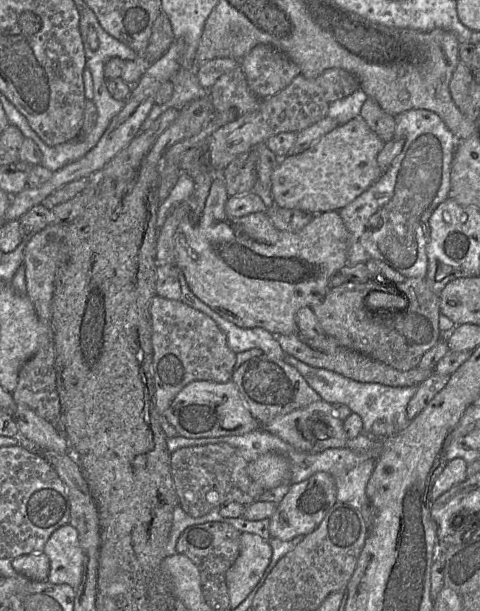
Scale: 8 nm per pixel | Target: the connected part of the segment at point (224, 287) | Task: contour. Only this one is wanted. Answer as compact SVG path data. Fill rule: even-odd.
M222 175L215 178L211 184L204 210L197 223L184 218L175 234L175 265L183 273L189 289L203 303L217 312L224 319L241 328L263 328L274 335L290 335L298 331L296 313L303 307L313 307L319 303L330 288L330 280L347 264L347 250L350 235L338 211L328 211L314 215L305 227L297 232L287 232L277 229L271 222L267 212L252 213L239 218L229 218L225 213L225 204L229 195L225 189Z

